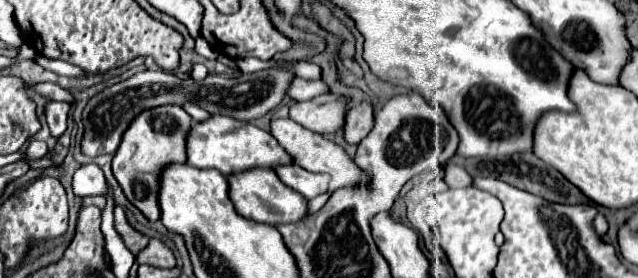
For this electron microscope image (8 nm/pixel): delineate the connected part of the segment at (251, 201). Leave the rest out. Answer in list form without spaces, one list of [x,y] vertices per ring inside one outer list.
[[[247,170],[247,174],[233,174],[229,180],[229,196],[235,204],[235,210],[255,222],[263,222],[269,226],[295,224],[307,216],[307,200],[285,186],[273,170]]]

